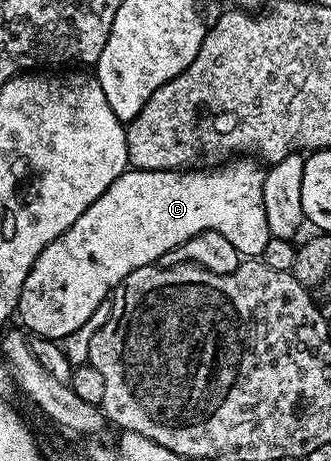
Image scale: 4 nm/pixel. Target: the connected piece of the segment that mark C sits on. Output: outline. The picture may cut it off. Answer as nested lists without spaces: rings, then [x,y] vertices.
[[[223,165],[218,169],[208,170],[211,171],[208,175],[203,171],[199,171],[200,169],[184,169],[182,171],[137,171],[128,169],[124,171],[122,175],[117,177],[117,181],[113,181],[113,185],[109,185],[109,189],[105,189],[105,193],[101,197],[97,197],[97,201],[93,201],[93,205],[89,205],[89,209],[85,209],[85,213],[81,213],[81,217],[77,217],[77,221],[73,221],[73,225],[64,235],[53,240],[39,254],[37,261],[33,265],[33,269],[29,269],[29,277],[25,277],[25,281],[23,282],[19,306],[17,308],[17,319],[20,319],[24,323],[22,326],[31,335],[40,335],[43,339],[63,341],[67,335],[79,329],[81,325],[85,325],[89,317],[93,315],[93,311],[102,302],[109,299],[109,296],[115,290],[115,286],[125,277],[129,277],[129,273],[133,273],[133,269],[141,269],[142,267],[158,264],[160,257],[166,251],[173,249],[177,245],[181,245],[185,241],[189,241],[194,235],[202,231],[216,231],[217,233],[221,233],[221,237],[229,237],[229,242],[233,244],[233,249],[237,249],[240,256],[262,256],[265,245],[271,240],[272,236],[266,225],[265,209],[262,208],[260,196],[257,194],[257,175],[255,179],[255,171],[251,167],[235,168],[231,166]]]

